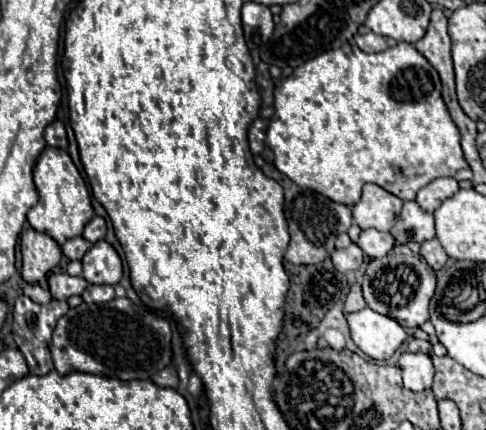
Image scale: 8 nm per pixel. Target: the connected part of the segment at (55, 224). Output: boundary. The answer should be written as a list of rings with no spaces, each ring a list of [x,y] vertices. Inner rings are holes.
[[[46,146],[42,154],[38,156],[34,164],[34,186],[38,190],[38,204],[28,212],[28,222],[36,232],[50,234],[60,246],[74,238],[80,236],[84,226],[90,222],[94,216],[92,204],[90,204],[90,194],[86,188],[86,182],[82,180],[80,172],[76,170],[72,158],[68,156],[66,150],[58,150],[52,146]]]

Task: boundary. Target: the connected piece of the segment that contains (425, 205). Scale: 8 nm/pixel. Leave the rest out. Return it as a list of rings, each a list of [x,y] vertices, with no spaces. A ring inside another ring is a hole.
[[[436,178],[434,182],[430,182],[428,186],[424,186],[424,188],[418,192],[416,204],[418,204],[424,212],[432,214],[432,212],[440,206],[442,200],[450,198],[450,196],[456,194],[456,192],[458,192],[458,182],[456,182],[454,178]]]

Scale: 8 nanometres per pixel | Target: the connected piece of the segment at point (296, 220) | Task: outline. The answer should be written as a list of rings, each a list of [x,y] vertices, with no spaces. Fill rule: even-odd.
[[[264,164],[262,172],[270,178],[274,178],[282,188],[284,188],[284,196],[286,196],[286,204],[284,204],[284,214],[288,220],[288,228],[290,228],[290,244],[286,248],[286,260],[292,264],[318,264],[322,260],[326,260],[332,250],[334,250],[334,240],[338,234],[346,232],[352,224],[352,212],[348,206],[332,202],[330,198],[300,188],[296,186],[288,176],[284,176],[282,172],[278,172],[272,164]]]

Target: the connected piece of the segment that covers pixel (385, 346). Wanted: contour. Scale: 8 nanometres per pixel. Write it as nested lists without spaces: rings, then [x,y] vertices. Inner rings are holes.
[[[368,306],[346,316],[352,342],[372,360],[388,360],[406,340],[406,330],[390,316],[382,316]]]

